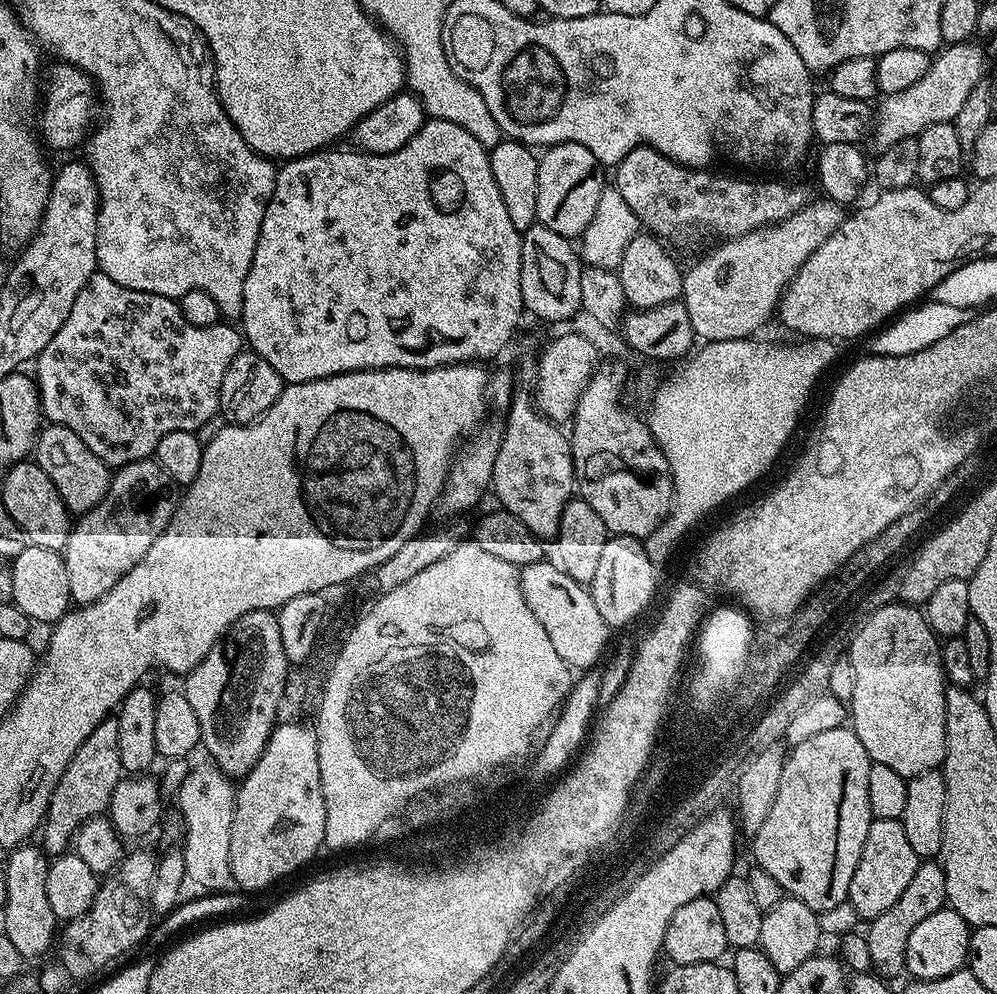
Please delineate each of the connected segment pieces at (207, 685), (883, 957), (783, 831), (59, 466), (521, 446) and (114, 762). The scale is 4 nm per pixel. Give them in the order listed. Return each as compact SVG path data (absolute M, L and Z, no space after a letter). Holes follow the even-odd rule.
M250 610L242 614L242 618L238 618L238 622L234 622L228 633L212 647L210 654L206 654L206 658L202 658L202 662L183 677L182 691L198 717L203 751L208 751L207 759L230 778L243 778L254 765L259 764L260 755L278 723L276 715L280 712L280 703L286 700L290 683L288 671L290 665L286 650L282 650L282 633L278 630L276 612Z
M921 862L914 870L914 878L902 890L902 898L878 914L878 918L867 925L866 935L870 946L871 971L877 976L893 978L899 972L905 971L906 942L910 942L910 934L917 928L918 922L930 918L939 908L945 907L948 895L946 894L946 874L943 867L936 862Z
M848 726L826 730L802 742L787 753L778 798L774 798L774 806L770 806L770 814L766 814L766 822L762 822L758 834L751 837L752 852L759 868L771 874L787 895L806 902L806 906L818 914L848 899L850 878L854 878L854 870L858 866L858 858L862 858L862 846L866 846L866 834L873 821L869 797L872 764L866 754L866 746L858 742L858 734Z
M48 424L41 427L34 445L34 463L44 471L46 478L50 478L50 482L54 482L69 513L89 512L108 493L109 465L104 464L102 458L82 442L82 438L78 438L74 430L66 430L66 426Z
M524 360L518 372L519 387L512 393L512 403L506 409L500 449L494 458L491 487L496 488L499 507L514 514L541 538L555 537L562 510L573 499L577 487L576 467L572 461L572 445L559 427L546 419L536 405L533 385L536 382L536 364ZM520 384L524 388L520 388Z
M115 718L104 720L82 746L78 746L78 754L70 758L70 766L62 774L58 786L48 803L48 814L44 818L42 848L49 857L55 858L69 851L74 837L84 825L85 820L101 815L107 809L110 798L114 794L114 786L122 779L124 767L118 758L118 722Z

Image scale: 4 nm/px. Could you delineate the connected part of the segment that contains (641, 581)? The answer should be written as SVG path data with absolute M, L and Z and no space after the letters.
M609 535L590 585L594 606L598 606L598 614L602 614L609 629L624 628L631 620L638 619L647 610L648 603L656 596L656 571L657 565L648 557L648 549L637 537Z

